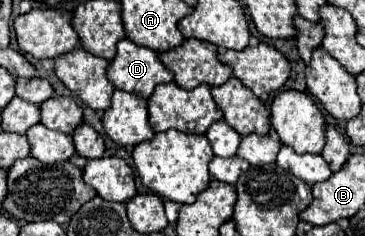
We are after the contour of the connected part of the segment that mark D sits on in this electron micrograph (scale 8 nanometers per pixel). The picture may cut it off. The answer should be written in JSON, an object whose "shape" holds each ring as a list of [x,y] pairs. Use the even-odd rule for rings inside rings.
{"shape":[[[123,38],[117,44],[117,56],[109,64],[107,76],[115,88],[141,98],[149,98],[155,86],[173,82],[173,74],[161,64],[159,54],[151,48],[131,42],[129,38]]]}

